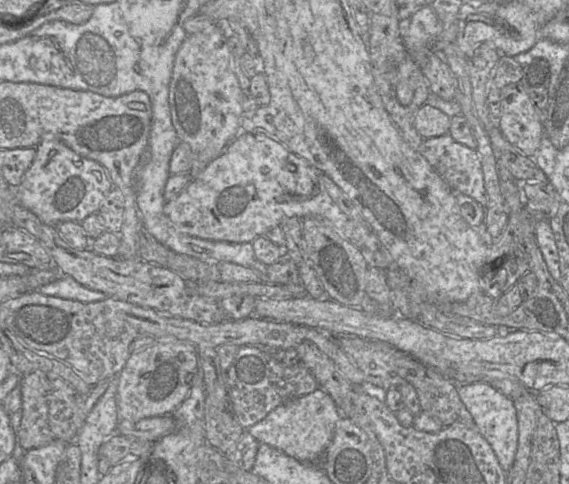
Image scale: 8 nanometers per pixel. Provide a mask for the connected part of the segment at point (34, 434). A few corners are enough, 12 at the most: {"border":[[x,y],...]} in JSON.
{"border":[[21,377],[24,451],[75,442],[83,396],[61,378]]}

